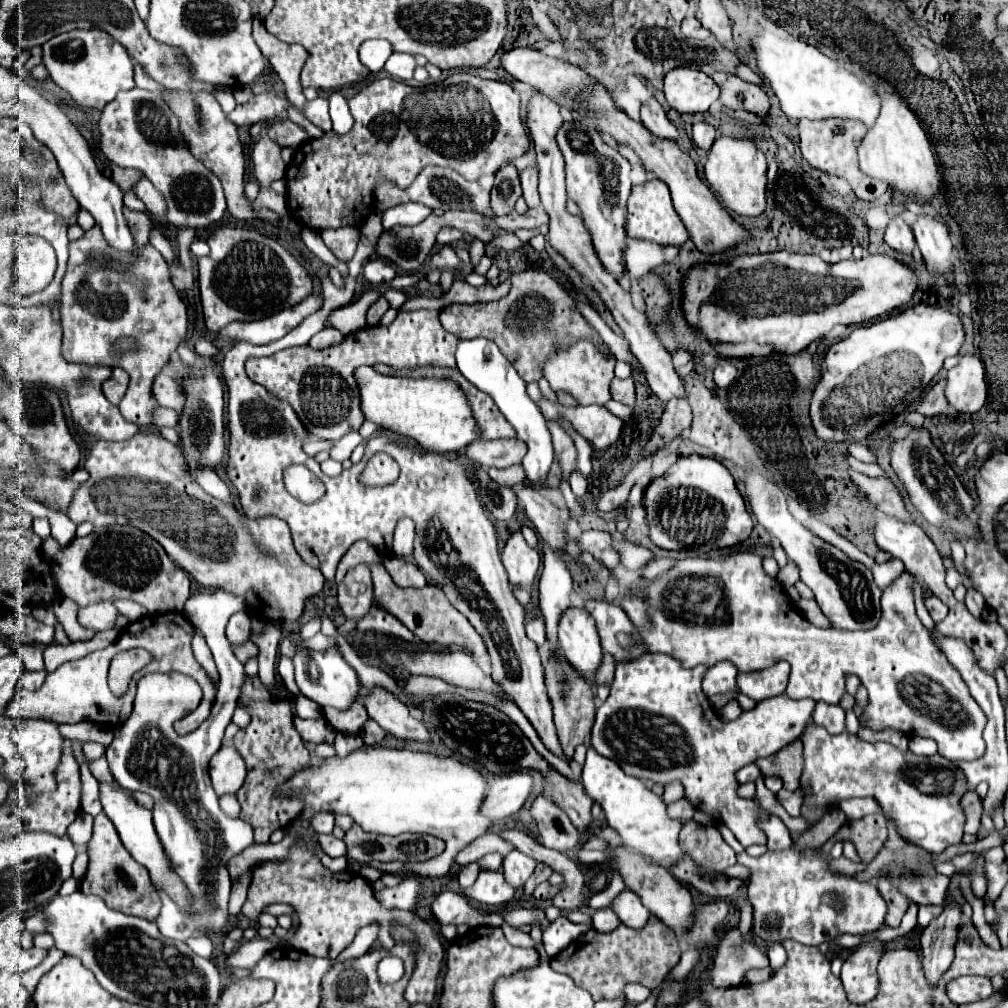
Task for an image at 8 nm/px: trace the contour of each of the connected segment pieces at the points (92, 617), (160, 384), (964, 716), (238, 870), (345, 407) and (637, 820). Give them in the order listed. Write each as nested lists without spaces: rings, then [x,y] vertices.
[[[100,601],[100,603],[92,603],[86,607],[78,609],[78,623],[82,627],[90,627],[90,629],[114,629],[114,621],[116,621],[116,607],[110,601]]]
[[[158,373],[154,379],[154,387],[152,387],[154,399],[158,401],[158,405],[162,407],[170,407],[176,413],[182,413],[184,409],[184,389],[180,389],[180,383],[176,383],[170,375],[166,373]]]
[[[750,551],[730,553],[724,557],[692,557],[678,561],[674,569],[658,577],[648,587],[648,609],[654,629],[638,629],[646,649],[650,653],[666,653],[680,661],[682,667],[692,669],[706,665],[708,669],[720,661],[730,661],[738,673],[768,669],[774,661],[790,663],[790,679],[786,695],[790,699],[814,699],[826,703],[838,703],[844,693],[844,675],[854,673],[868,689],[868,705],[862,709],[862,727],[872,731],[902,731],[908,737],[932,737],[938,743],[938,753],[952,761],[974,761],[984,755],[986,743],[982,731],[986,727],[986,715],[980,705],[970,697],[958,669],[936,649],[928,629],[920,623],[914,611],[914,575],[904,571],[882,593],[882,617],[872,631],[842,631],[842,629],[818,629],[806,621],[792,603],[786,601],[782,585],[766,575],[762,569],[762,557]]]
[[[362,747],[348,753],[346,757],[334,755],[322,759],[316,767],[310,765],[310,769],[294,773],[294,777],[274,789],[276,797],[292,797],[304,803],[304,809],[298,817],[300,831],[296,835],[286,833],[286,837],[276,845],[266,843],[248,847],[244,853],[230,859],[226,869],[232,879],[238,879],[256,861],[286,857],[290,847],[298,841],[304,841],[308,851],[312,851],[316,857],[322,857],[324,853],[318,853],[318,837],[310,825],[310,819],[320,811],[330,811],[332,815],[350,815],[354,823],[368,833],[428,833],[432,837],[444,839],[444,853],[408,869],[422,877],[442,877],[448,873],[458,851],[462,851],[470,841],[484,835],[486,829],[492,827],[492,821],[480,815],[486,789],[488,785],[478,769],[450,757],[386,747]]]
[[[434,309],[402,311],[388,327],[366,327],[354,335],[348,335],[340,345],[324,351],[314,351],[304,345],[282,349],[270,357],[248,359],[246,373],[252,381],[266,387],[274,397],[290,403],[302,423],[306,417],[304,427],[308,433],[316,435],[318,439],[338,441],[364,423],[364,415],[360,413],[360,393],[356,389],[356,379],[352,377],[356,367],[386,363],[398,370],[416,369],[420,363],[434,363],[436,367],[456,369],[454,353],[458,339],[444,331],[438,321],[438,311]]]
[[[588,745],[588,755],[586,763],[582,769],[582,785],[586,793],[600,803],[600,807],[606,813],[608,825],[618,831],[622,837],[622,843],[630,849],[636,849],[642,853],[646,859],[652,863],[664,867],[664,869],[674,869],[680,859],[684,859],[684,851],[678,845],[678,833],[682,831],[682,821],[672,819],[666,813],[666,803],[662,797],[652,793],[640,779],[626,775],[616,761],[600,757],[590,745]]]

